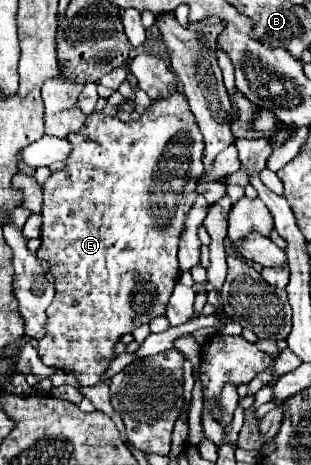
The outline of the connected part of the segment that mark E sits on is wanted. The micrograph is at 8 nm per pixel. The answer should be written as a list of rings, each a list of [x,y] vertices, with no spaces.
[[[175,92],[169,100],[153,100],[149,110],[139,120],[121,122],[113,116],[101,116],[101,114],[89,114],[87,124],[83,126],[83,132],[71,132],[67,140],[73,144],[71,156],[65,160],[65,168],[59,172],[53,172],[49,180],[43,186],[43,230],[41,230],[41,248],[37,256],[41,260],[47,260],[51,274],[55,276],[55,298],[51,306],[47,308],[47,336],[41,338],[39,344],[39,356],[45,366],[53,366],[57,370],[73,372],[79,380],[79,386],[95,386],[105,382],[105,372],[109,370],[109,364],[113,362],[115,344],[119,338],[127,332],[133,332],[141,324],[149,324],[155,316],[165,314],[165,306],[169,302],[169,296],[173,292],[173,286],[177,282],[177,252],[179,252],[179,238],[185,230],[185,214],[195,204],[197,192],[197,180],[205,174],[203,170],[203,134],[199,132],[199,126],[195,124],[195,116],[189,110],[187,98],[183,92]]]

